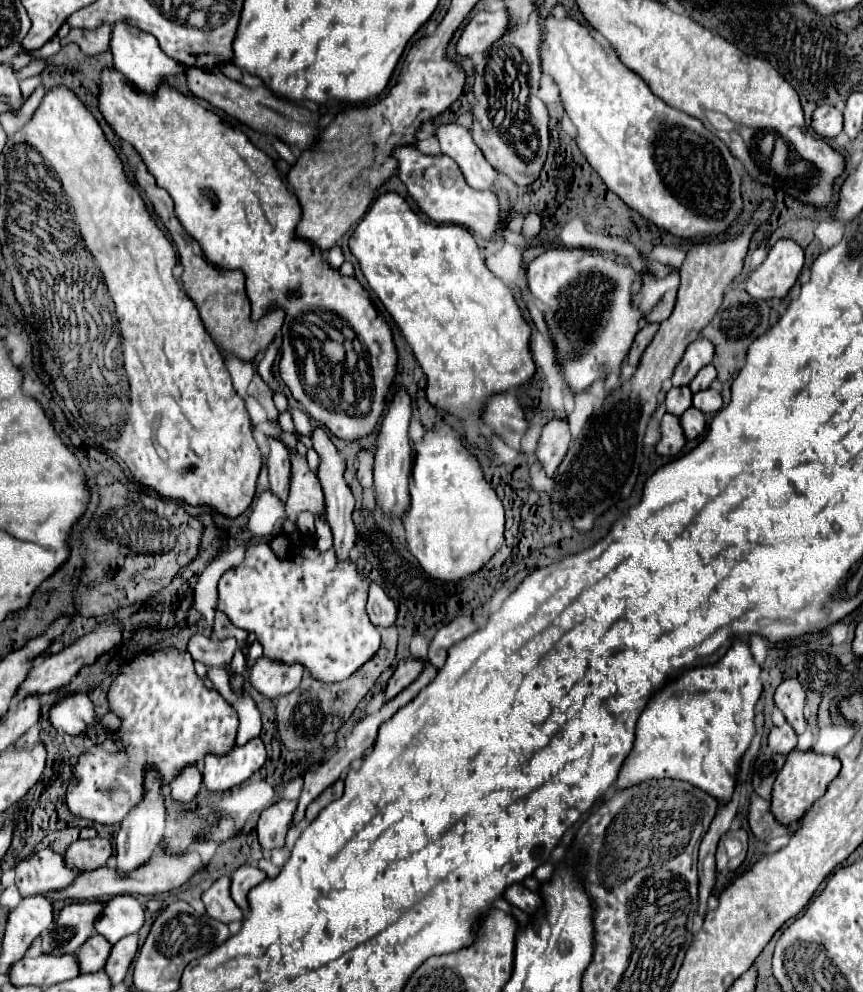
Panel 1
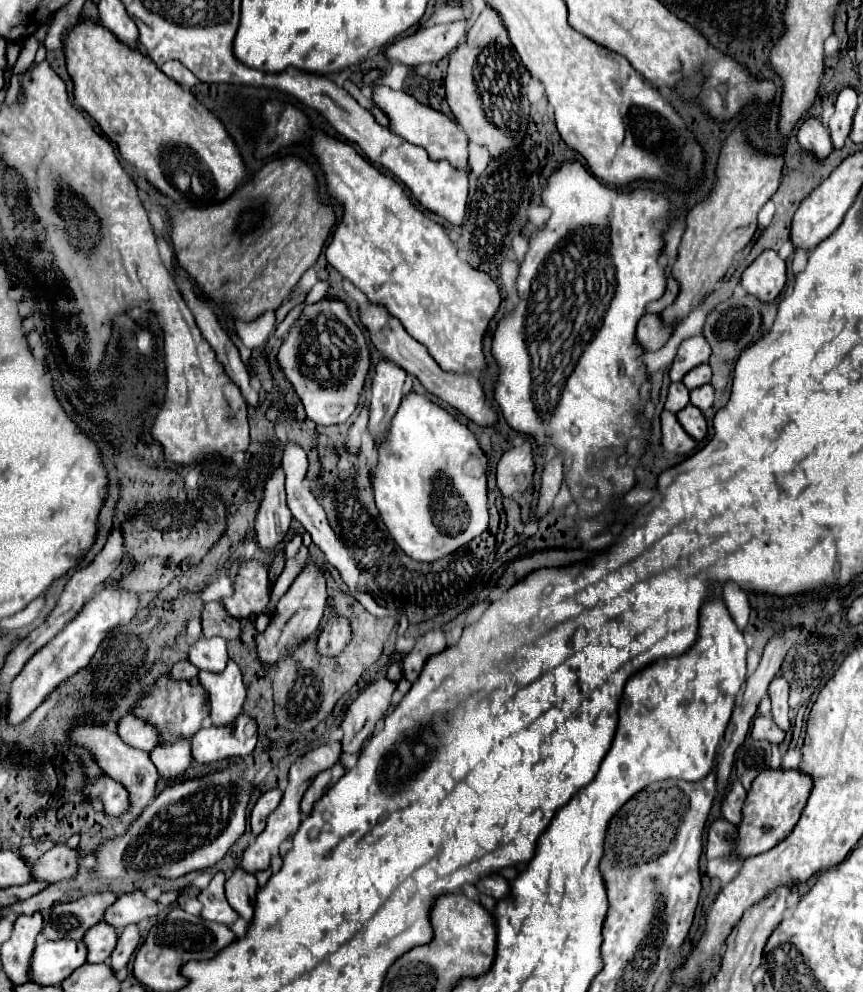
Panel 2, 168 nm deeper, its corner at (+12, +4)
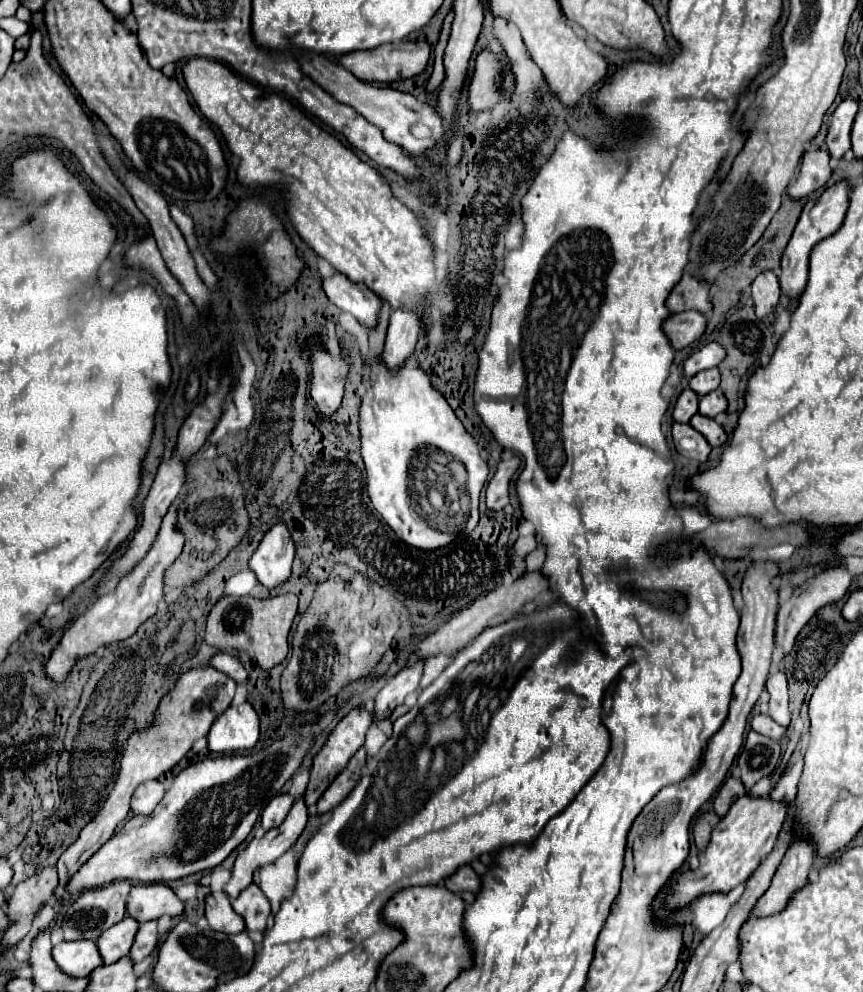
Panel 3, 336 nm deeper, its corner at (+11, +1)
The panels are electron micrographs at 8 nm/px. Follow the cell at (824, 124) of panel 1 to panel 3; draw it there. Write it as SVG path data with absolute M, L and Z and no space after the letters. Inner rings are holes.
M809 150L803 154L801 162L801 174L799 180L793 188L789 188L791 198L803 198L811 194L813 190L821 188L829 176L831 176L831 166L829 166L829 152L827 150Z

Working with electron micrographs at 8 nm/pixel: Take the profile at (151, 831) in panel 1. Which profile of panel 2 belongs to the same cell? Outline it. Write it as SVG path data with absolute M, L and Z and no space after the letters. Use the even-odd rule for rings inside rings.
M78 725L72 733L70 733L70 741L76 745L76 747L82 747L86 751L90 751L98 765L106 771L106 775L110 775L112 779L120 781L128 793L130 793L130 801L132 801L132 807L128 809L128 815L124 815L124 823L128 825L130 821L134 821L142 809L148 805L148 801L152 799L154 795L154 787L156 787L156 781L158 781L158 771L154 767L154 763L150 761L150 755L146 751L140 751L140 749L134 749L130 745L126 745L118 733L110 731L108 727L100 727L100 725Z

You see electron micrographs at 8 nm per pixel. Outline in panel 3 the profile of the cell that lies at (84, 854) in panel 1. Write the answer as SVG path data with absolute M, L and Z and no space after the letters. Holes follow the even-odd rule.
M45 866L25 882L17 884L13 896L7 902L7 914L9 918L13 918L13 926L9 928L9 932L5 932L3 946L13 946L29 934L33 918L37 916L43 902L53 896L57 884L59 874L55 866Z

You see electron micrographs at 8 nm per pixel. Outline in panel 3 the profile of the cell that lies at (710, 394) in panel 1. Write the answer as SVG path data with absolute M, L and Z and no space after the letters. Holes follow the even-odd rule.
M719 388L699 398L699 414L703 414L703 416L713 418L713 416L717 416L719 412L723 412L725 408L727 408L725 396L723 396L723 392L721 392Z

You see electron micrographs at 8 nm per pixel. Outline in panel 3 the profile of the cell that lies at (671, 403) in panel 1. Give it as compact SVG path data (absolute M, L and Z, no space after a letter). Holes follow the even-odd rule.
M685 388L675 402L673 420L675 422L689 422L689 418L693 414L697 414L697 402L699 402L699 396L691 388Z

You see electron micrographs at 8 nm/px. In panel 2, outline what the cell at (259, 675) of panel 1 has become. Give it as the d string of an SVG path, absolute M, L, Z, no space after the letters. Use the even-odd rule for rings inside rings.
M316 545L310 547L310 553L312 553L312 565L308 565L294 579L294 583L290 585L286 595L278 601L274 617L270 619L270 625L256 639L256 643L258 643L258 657L260 657L262 663L276 665L278 661L282 661L286 657L288 649L300 645L300 641L306 639L312 631L316 631L320 621L322 621L324 607L326 607L326 579L324 579L322 571L316 565L326 563L326 557L324 557L324 553Z

